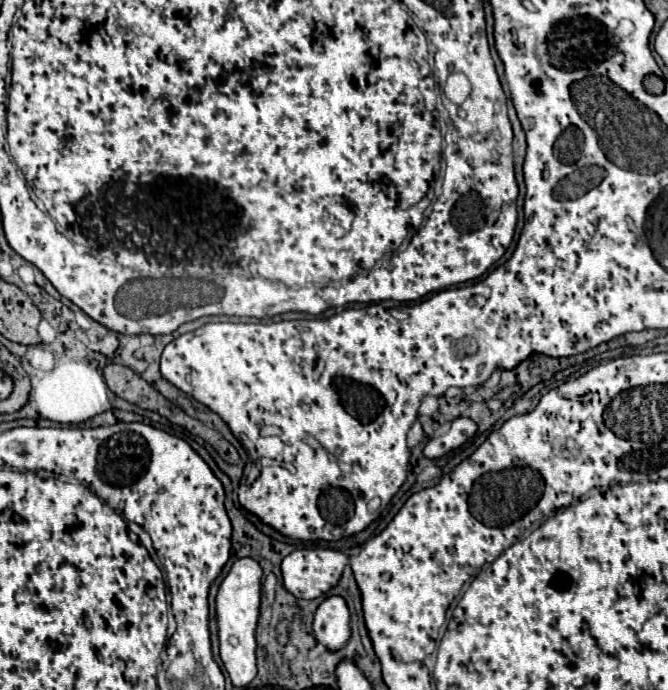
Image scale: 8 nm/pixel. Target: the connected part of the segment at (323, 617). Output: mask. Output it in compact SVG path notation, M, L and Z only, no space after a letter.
M341 596L325 598L313 620L313 634L317 642L329 650L339 650L349 640L349 608Z

